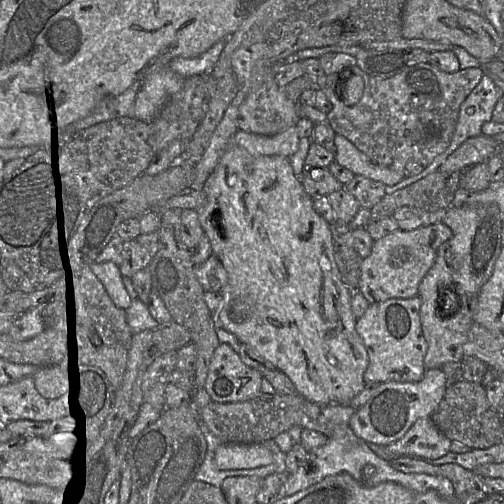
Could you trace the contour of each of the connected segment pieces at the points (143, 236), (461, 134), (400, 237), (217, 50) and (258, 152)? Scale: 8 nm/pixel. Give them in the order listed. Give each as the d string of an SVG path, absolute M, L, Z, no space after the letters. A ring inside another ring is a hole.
M155 231L151 233L141 233L132 240L124 241L123 246L123 259L120 265L120 272L122 276L132 278L136 272L148 267L154 255L157 253L160 247L159 232Z
M483 75L480 82L460 105L456 127L448 148L419 174L403 179L393 186L386 186L385 194L400 190L438 170L447 157L465 140L481 135L483 124L491 121L495 105L502 95L502 91L493 80L489 76Z
M441 222L410 231L398 229L375 240L370 255L361 263L358 291L370 304L418 296L419 284L433 266L438 248L451 236L451 229Z
M226 39L215 43L210 49L197 57L178 57L173 59L170 68L183 78L199 76L209 72L218 62L226 44Z
M296 125L285 131L271 135L260 135L242 130L237 131L233 136L233 142L246 149L254 156L284 156L291 157L297 152L300 138Z

